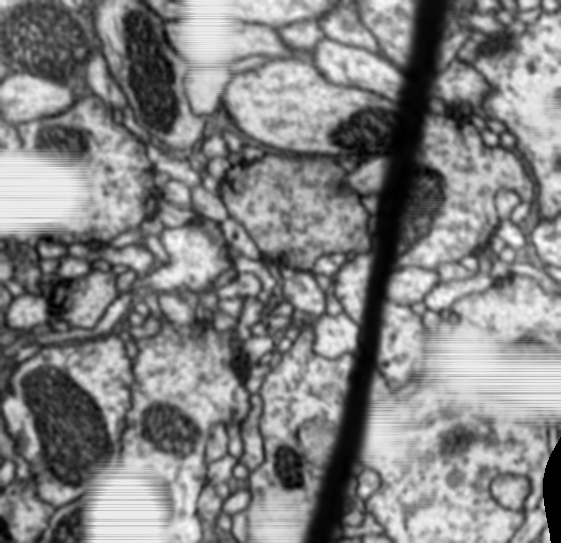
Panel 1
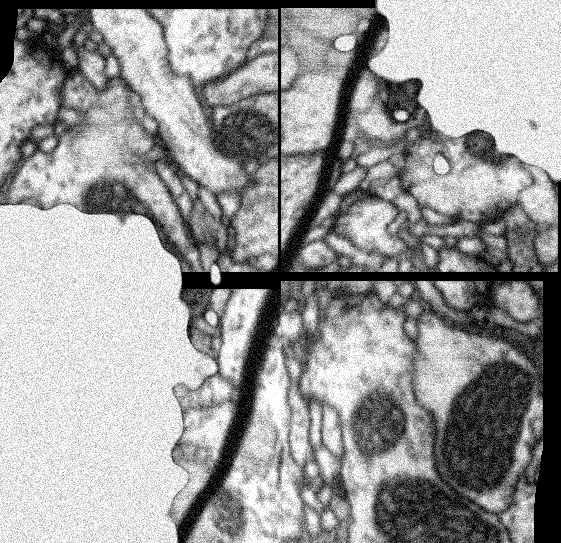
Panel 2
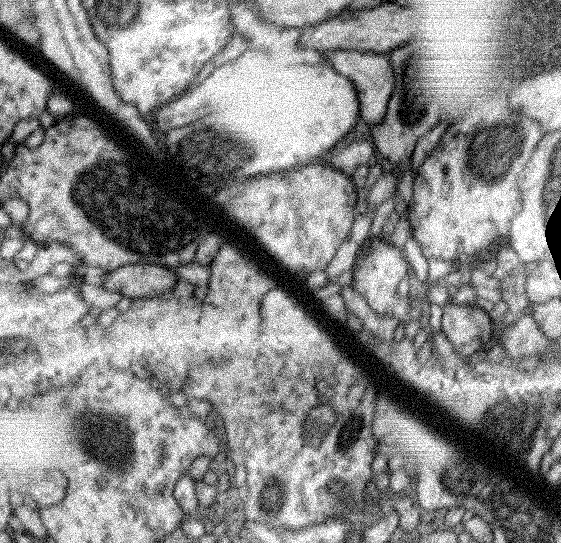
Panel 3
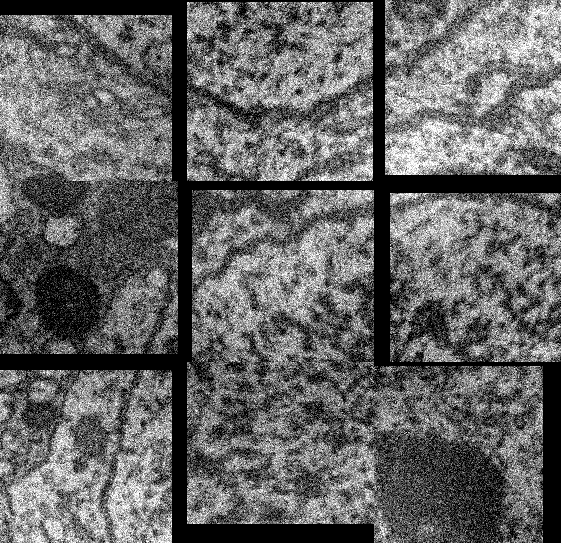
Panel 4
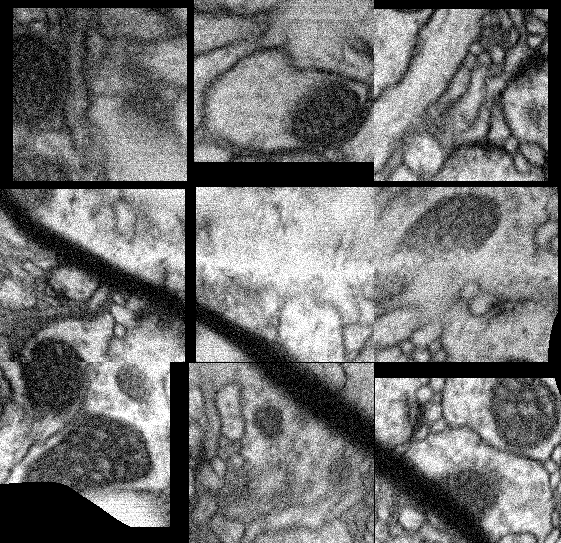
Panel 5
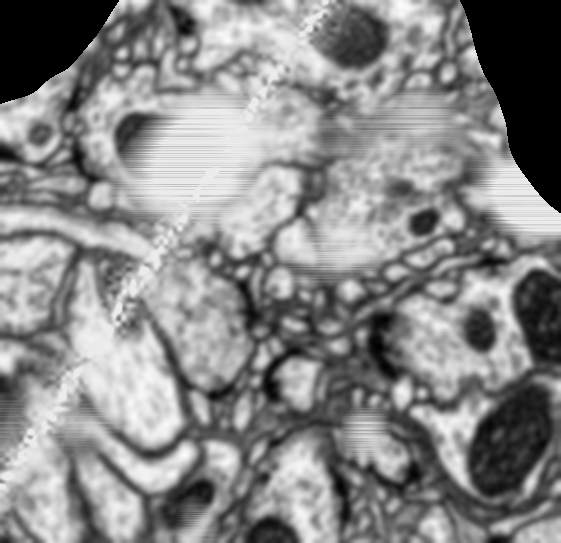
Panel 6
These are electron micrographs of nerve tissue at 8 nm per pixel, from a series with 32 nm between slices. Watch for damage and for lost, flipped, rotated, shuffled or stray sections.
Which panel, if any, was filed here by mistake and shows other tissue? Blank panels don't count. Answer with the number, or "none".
4

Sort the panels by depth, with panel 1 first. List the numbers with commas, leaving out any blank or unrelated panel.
1, 2, 3, 5, 6

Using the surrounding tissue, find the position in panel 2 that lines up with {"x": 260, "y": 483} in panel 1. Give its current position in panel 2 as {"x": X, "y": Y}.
{"x": 294, "y": 480}

